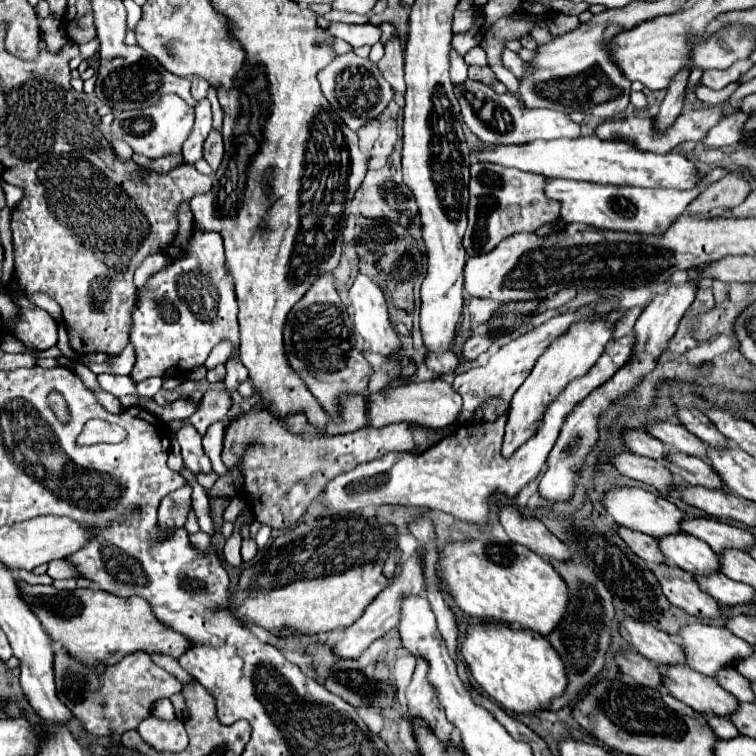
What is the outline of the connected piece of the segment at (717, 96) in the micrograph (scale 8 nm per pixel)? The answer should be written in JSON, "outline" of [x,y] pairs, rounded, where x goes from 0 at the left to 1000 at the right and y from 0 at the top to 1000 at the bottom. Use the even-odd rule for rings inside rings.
{"outline":[[[976,107],[968,108],[964,112],[962,112],[955,119],[942,119],[931,112],[922,112],[917,122],[922,127],[923,131],[929,132],[930,135],[938,136],[938,138],[952,138],[958,136],[966,126],[974,119],[974,115],[976,115],[978,110]]]}

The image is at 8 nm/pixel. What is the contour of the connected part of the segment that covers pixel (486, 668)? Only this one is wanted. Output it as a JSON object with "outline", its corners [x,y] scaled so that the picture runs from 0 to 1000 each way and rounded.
{"outline":[[[656,821],[619,824],[606,861],[627,901],[648,919],[648,925],[680,943],[712,943],[722,938],[730,922],[746,917],[751,903],[746,877],[738,864],[722,843],[701,832],[680,832],[677,827]]]}

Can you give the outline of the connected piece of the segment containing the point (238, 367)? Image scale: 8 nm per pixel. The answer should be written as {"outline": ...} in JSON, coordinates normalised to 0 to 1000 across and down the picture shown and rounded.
{"outline":[[[302,475],[299,478],[299,499],[296,499],[296,509],[302,517],[310,517],[320,504],[328,501],[328,491],[320,483],[317,475]]]}

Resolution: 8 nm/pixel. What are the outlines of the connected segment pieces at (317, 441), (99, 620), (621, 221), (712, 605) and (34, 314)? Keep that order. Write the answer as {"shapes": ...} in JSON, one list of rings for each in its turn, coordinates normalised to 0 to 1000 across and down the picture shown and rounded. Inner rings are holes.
{"shapes":[[[[344,544],[328,546],[302,562],[294,610],[299,618],[307,618],[320,607],[320,649],[331,663],[328,671],[336,684],[360,700],[378,700],[399,687],[410,665],[429,649],[437,634],[476,612],[500,607],[513,597],[553,597],[548,575],[542,575],[542,560],[519,560],[503,567],[484,565],[444,578],[397,578],[373,565],[357,544]]],[[[26,771],[26,784],[32,795],[40,800],[45,813],[53,819],[58,835],[79,848],[95,866],[122,882],[151,880],[164,866],[177,861],[193,864],[220,864],[228,869],[238,869],[246,856],[251,856],[251,845],[235,840],[228,829],[209,824],[204,808],[198,808],[198,798],[188,790],[153,790],[143,782],[124,779],[101,779],[101,782],[74,782],[69,774],[37,774]]],[[[725,237],[720,258],[741,269],[741,287],[749,295],[775,295],[780,300],[802,306],[833,306],[833,308],[878,308],[886,295],[907,279],[907,271],[921,263],[929,250],[897,253],[897,250],[849,250],[849,247],[812,247],[786,245],[770,239]]],[[[870,745],[862,750],[862,755],[889,800],[921,816],[952,816],[950,798],[923,776],[921,766],[913,758],[884,745]]],[[[26,406],[19,446],[37,462],[66,462],[74,456],[74,425],[53,406]]]]}

